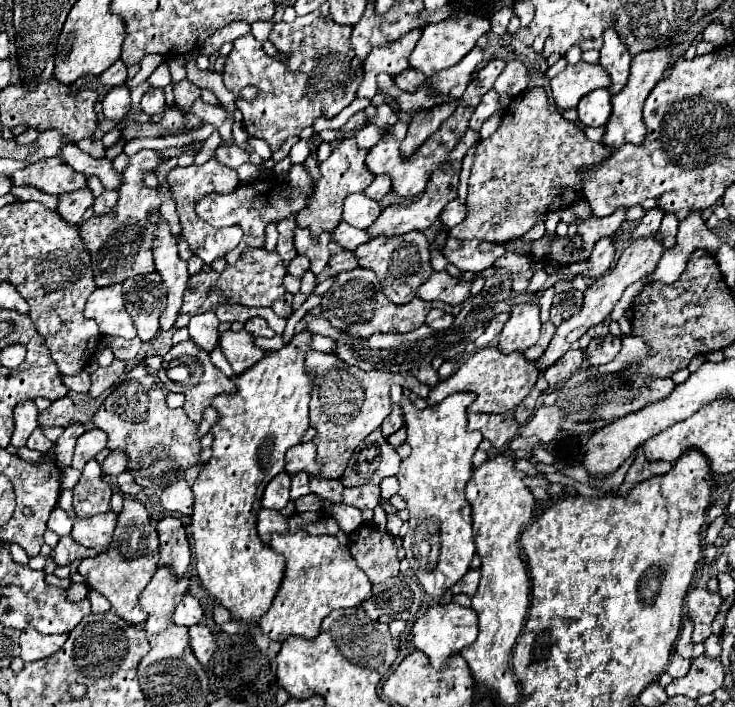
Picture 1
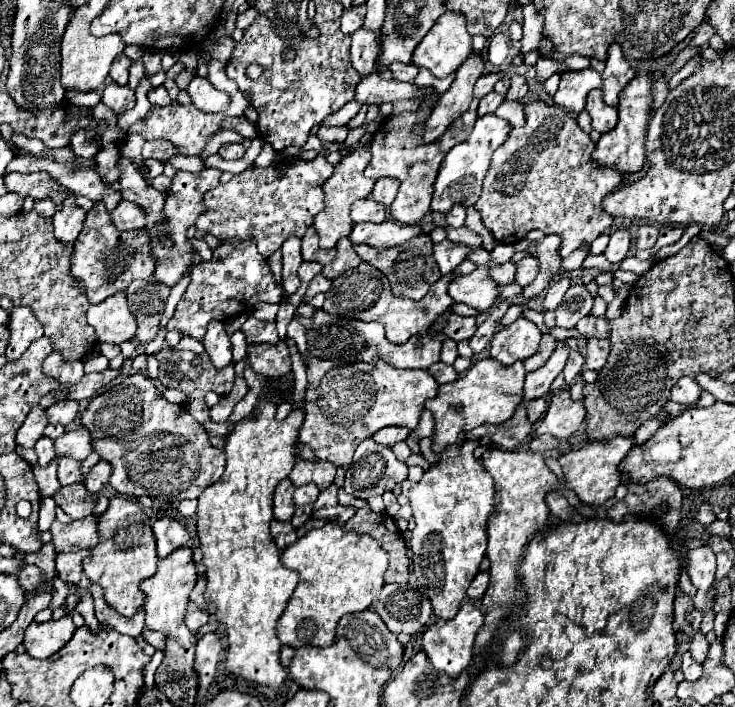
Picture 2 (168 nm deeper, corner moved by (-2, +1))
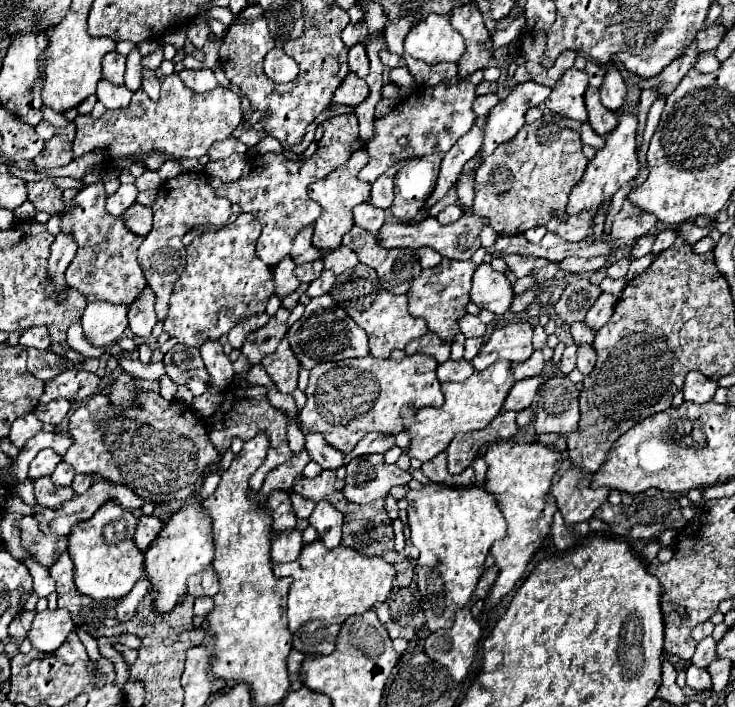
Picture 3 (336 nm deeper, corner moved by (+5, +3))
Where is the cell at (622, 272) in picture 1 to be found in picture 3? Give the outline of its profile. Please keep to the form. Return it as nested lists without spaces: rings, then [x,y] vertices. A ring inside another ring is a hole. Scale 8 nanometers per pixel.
[[[540,374],[514,382],[512,390],[508,392],[504,410],[524,410],[524,408],[532,406],[534,398],[536,398],[536,394],[538,394],[538,390],[542,386],[542,382],[544,382],[544,378]]]

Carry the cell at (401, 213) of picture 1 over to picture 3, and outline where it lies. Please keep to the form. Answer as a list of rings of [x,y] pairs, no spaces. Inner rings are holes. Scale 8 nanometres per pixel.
[[[536,82],[516,84],[510,94],[500,100],[488,114],[484,124],[484,138],[478,150],[480,162],[486,160],[488,154],[496,150],[498,144],[508,142],[516,136],[516,132],[524,126],[524,114],[528,108],[538,106],[550,94],[548,86],[540,86]]]

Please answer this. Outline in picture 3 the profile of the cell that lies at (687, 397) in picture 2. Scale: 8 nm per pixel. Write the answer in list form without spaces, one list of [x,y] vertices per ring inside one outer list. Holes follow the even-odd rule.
[[[688,372],[686,380],[684,380],[684,386],[682,386],[682,394],[684,394],[684,400],[702,404],[702,402],[712,400],[716,388],[718,388],[718,384],[708,380],[704,374]]]

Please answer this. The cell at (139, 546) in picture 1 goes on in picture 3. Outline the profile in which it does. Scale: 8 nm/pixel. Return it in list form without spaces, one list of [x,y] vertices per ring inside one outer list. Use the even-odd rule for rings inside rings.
[[[108,500],[98,508],[96,516],[84,520],[84,524],[76,524],[76,528],[70,530],[68,554],[74,560],[74,582],[80,594],[86,594],[94,600],[116,600],[126,596],[144,576],[144,552],[136,548],[134,542],[136,522],[138,520],[130,510],[120,508],[116,500]]]

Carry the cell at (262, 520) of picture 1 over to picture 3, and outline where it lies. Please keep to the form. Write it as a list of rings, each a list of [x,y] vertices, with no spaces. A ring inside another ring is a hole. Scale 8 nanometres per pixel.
[[[284,530],[278,532],[272,540],[272,562],[288,562],[296,560],[302,548],[302,534],[298,530]]]

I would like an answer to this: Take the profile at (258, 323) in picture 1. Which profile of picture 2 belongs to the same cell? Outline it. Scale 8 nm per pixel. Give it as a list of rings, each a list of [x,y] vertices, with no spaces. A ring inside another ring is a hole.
[[[249,316],[245,320],[245,324],[241,326],[241,332],[245,334],[245,340],[249,346],[253,346],[253,344],[277,344],[279,342],[275,322],[263,322],[263,320],[257,320],[253,316]]]

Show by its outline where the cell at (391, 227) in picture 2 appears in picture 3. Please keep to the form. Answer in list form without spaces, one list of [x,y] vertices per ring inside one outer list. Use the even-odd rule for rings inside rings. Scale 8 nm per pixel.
[[[476,214],[472,216],[462,216],[458,222],[454,224],[448,224],[448,226],[440,226],[436,218],[428,216],[426,220],[418,222],[418,224],[398,224],[398,222],[386,222],[382,228],[380,228],[380,234],[376,238],[376,242],[382,246],[382,248],[420,248],[420,246],[432,246],[434,250],[438,250],[444,258],[452,258],[452,260],[470,260],[470,256],[476,252],[478,248],[478,234],[480,234],[480,228],[486,224],[488,220],[486,218],[480,218]]]

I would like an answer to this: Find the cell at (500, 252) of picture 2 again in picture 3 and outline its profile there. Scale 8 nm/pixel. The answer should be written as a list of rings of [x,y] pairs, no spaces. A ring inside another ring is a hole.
[[[482,262],[476,268],[470,288],[470,302],[474,302],[482,310],[502,316],[510,308],[512,296],[512,286],[502,272],[494,270],[488,262]]]

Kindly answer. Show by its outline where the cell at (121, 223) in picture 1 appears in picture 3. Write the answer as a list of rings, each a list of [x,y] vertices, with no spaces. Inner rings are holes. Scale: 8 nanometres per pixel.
[[[96,180],[76,194],[72,212],[62,214],[62,230],[72,230],[72,236],[78,242],[76,256],[64,276],[66,284],[84,294],[88,302],[104,300],[112,304],[130,304],[138,296],[138,290],[146,284],[142,268],[136,262],[136,250],[142,236],[132,234],[118,218],[110,216],[104,210],[104,200],[104,184],[102,180]]]

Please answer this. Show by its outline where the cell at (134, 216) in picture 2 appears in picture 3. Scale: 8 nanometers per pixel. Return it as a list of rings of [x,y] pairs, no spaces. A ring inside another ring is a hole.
[[[132,204],[126,214],[124,214],[124,226],[130,228],[134,234],[148,234],[150,228],[152,228],[152,210],[148,206],[142,206],[142,204]]]

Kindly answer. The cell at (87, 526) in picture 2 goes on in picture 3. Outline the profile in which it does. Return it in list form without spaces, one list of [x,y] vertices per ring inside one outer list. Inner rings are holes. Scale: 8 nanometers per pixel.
[[[24,516],[20,520],[20,532],[22,532],[22,544],[26,550],[30,550],[36,560],[50,568],[58,554],[66,550],[66,536],[56,536],[52,532],[42,532],[40,522],[34,516]]]

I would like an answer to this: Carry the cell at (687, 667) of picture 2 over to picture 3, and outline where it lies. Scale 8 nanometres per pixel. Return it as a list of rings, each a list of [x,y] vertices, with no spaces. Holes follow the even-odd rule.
[[[690,664],[686,668],[686,684],[692,688],[692,690],[702,690],[706,686],[710,686],[710,674],[706,670],[700,670],[696,668],[694,664]]]

